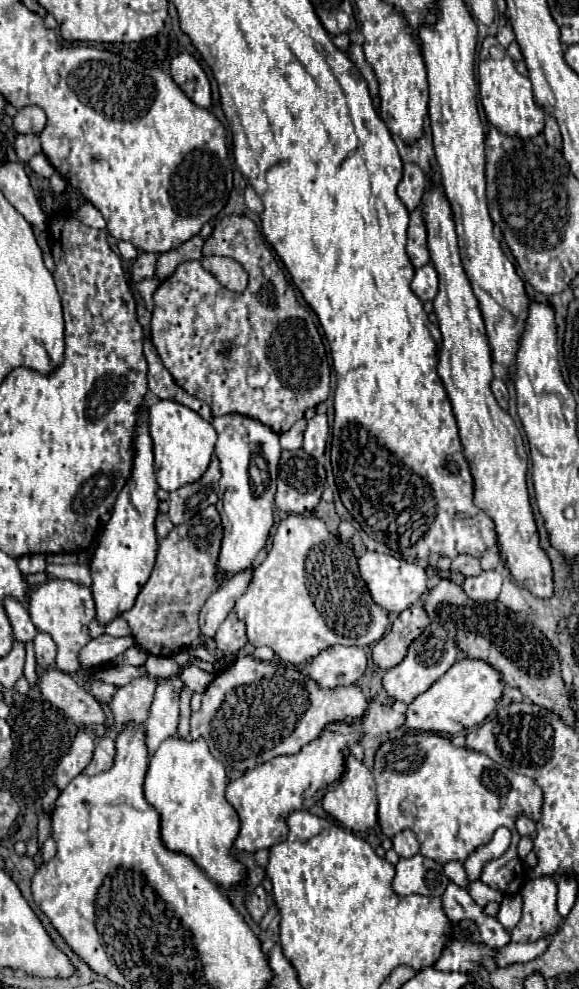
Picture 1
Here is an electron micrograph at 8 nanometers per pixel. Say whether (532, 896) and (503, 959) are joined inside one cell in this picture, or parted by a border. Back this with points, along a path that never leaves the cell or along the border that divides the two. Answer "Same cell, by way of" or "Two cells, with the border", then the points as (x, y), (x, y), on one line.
Two cells, with the border (511, 942), (521, 944), (535, 943), (541, 940), (541, 938), (544, 938), (546, 935), (553, 933)

